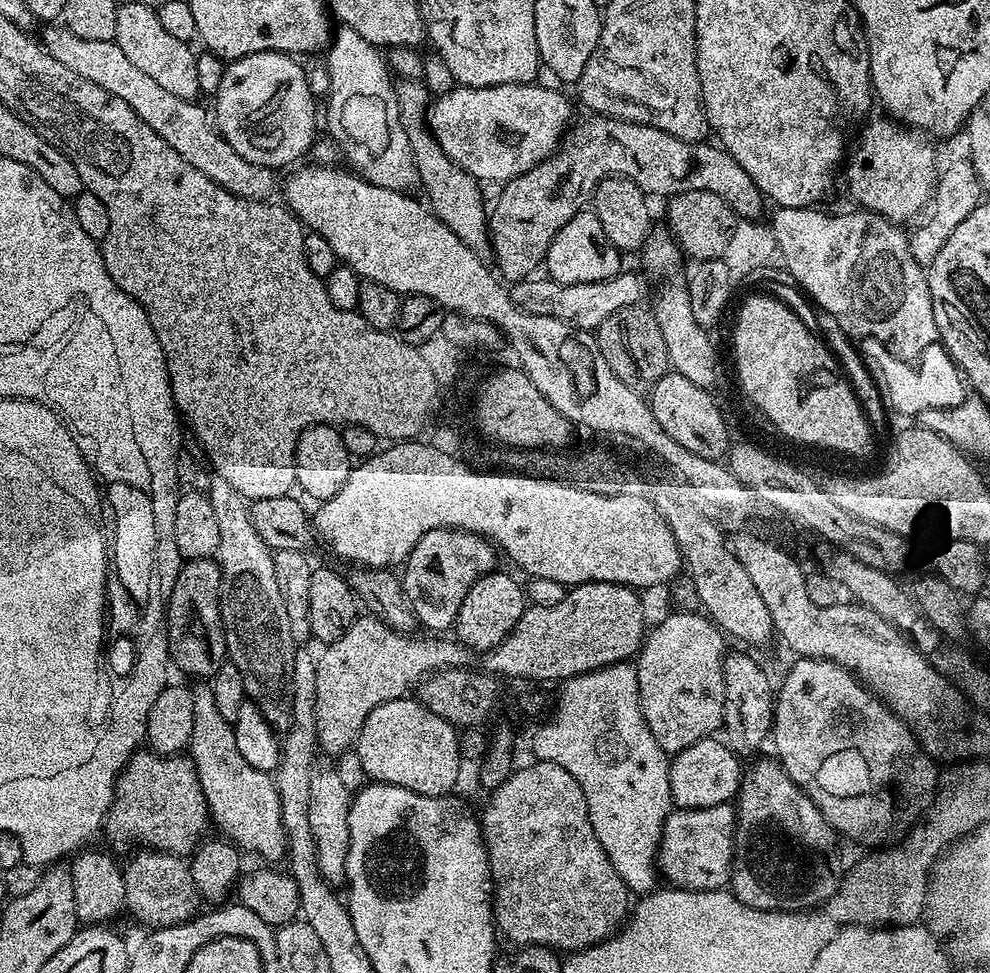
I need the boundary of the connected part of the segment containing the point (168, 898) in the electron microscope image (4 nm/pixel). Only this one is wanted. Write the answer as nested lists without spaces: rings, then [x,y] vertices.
[[[140,850],[127,865],[123,865],[126,882],[124,907],[149,929],[169,928],[175,924],[184,924],[197,915],[196,900],[198,893],[194,886],[192,870],[187,859],[173,856],[170,852]]]

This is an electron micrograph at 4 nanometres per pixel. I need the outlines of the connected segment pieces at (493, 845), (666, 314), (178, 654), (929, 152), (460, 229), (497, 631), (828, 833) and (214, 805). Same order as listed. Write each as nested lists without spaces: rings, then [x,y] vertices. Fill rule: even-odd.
[[[536,760],[531,763],[525,768],[517,767],[511,776],[507,776],[501,784],[491,789],[489,796],[492,797],[489,798],[484,813],[479,813],[478,816],[480,831],[484,833],[484,849],[488,851],[488,871],[492,882],[492,919],[499,935],[501,937],[509,936],[516,946],[540,944],[544,948],[551,948],[560,954],[571,954],[579,952],[581,948],[592,948],[607,940],[625,923],[630,912],[630,903],[628,904],[630,893],[622,882],[618,870],[614,870],[610,858],[606,858],[606,850],[602,850],[602,846],[598,842],[598,838],[594,834],[594,826],[590,826],[586,798],[578,786],[578,782],[574,782],[574,778],[570,774],[566,774],[566,770],[562,770],[562,766],[558,766],[554,762]]]
[[[683,279],[670,281],[657,294],[654,315],[658,330],[662,330],[662,342],[666,342],[671,371],[682,374],[682,378],[690,378],[694,386],[711,389],[716,380],[716,348],[708,337],[711,336],[709,329],[700,325],[698,318],[694,318],[694,306],[690,306],[690,294]]]
[[[215,559],[184,560],[167,593],[166,639],[171,663],[188,676],[211,678],[226,662],[228,647],[220,617],[220,566]]]
[[[891,118],[883,119],[870,121],[861,130],[856,149],[853,152],[851,149],[847,161],[848,188],[861,209],[876,212],[893,222],[912,220],[933,199],[938,179],[936,152],[919,131],[901,126]]]
[[[397,79],[396,101],[398,114],[402,122],[402,130],[406,130],[406,138],[410,142],[410,150],[416,158],[416,179],[419,187],[424,187],[423,195],[432,213],[446,226],[466,242],[476,253],[484,254],[489,251],[490,237],[488,234],[489,213],[484,212],[484,196],[480,193],[481,185],[466,170],[458,167],[449,156],[438,146],[432,129],[428,126],[428,96],[427,83],[419,80]]]
[[[500,571],[487,572],[474,582],[474,586],[470,586],[454,623],[455,639],[469,650],[477,648],[477,653],[480,654],[498,646],[508,637],[508,632],[514,630],[518,618],[522,618],[526,607],[524,592],[520,589],[519,582]]]
[[[757,759],[752,769],[743,773],[739,785],[739,791],[734,797],[734,807],[736,809],[736,832],[732,836],[732,874],[730,877],[730,891],[736,899],[740,900],[746,906],[757,908],[758,910],[766,910],[767,912],[806,912],[810,908],[819,908],[825,904],[836,891],[838,891],[837,877],[832,877],[832,839],[834,833],[832,827],[826,822],[826,818],[818,810],[818,806],[814,806],[814,802],[810,799],[801,788],[793,782],[786,774],[786,770],[781,768],[775,759],[769,760]]]
[[[204,682],[197,684],[200,685],[195,685],[192,688],[194,730],[190,745],[190,759],[196,768],[198,782],[202,786],[202,794],[208,803],[208,815],[211,823],[215,827],[217,824],[225,832],[221,833],[245,853],[253,852],[254,855],[261,856],[264,859],[261,861],[264,862],[272,862],[268,860],[283,861],[286,856],[286,833],[275,779],[269,773],[254,770],[254,766],[250,766],[250,762],[246,762],[246,758],[242,758],[242,753],[238,751],[238,742],[234,738],[233,721],[222,718],[218,706],[214,706],[214,694],[211,687]]]

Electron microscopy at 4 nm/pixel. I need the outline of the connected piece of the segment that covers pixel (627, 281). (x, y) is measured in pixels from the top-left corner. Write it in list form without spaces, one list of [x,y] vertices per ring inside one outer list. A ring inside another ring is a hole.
[[[622,270],[609,280],[577,284],[560,284],[551,278],[517,280],[508,288],[508,297],[514,302],[514,306],[518,306],[526,314],[538,314],[542,318],[558,318],[558,322],[566,322],[575,328],[595,330],[602,326],[602,322],[606,322],[606,318],[610,318],[610,314],[645,303],[644,295],[647,294],[648,288],[644,285],[645,277],[637,272]]]

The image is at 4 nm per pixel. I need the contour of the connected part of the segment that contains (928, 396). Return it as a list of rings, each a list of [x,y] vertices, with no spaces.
[[[865,335],[861,340],[860,350],[864,362],[883,395],[883,402],[894,411],[915,417],[930,409],[943,411],[946,408],[957,408],[967,400],[967,383],[943,343],[928,346],[917,357],[914,365],[911,361],[898,359],[890,354],[876,336]]]

